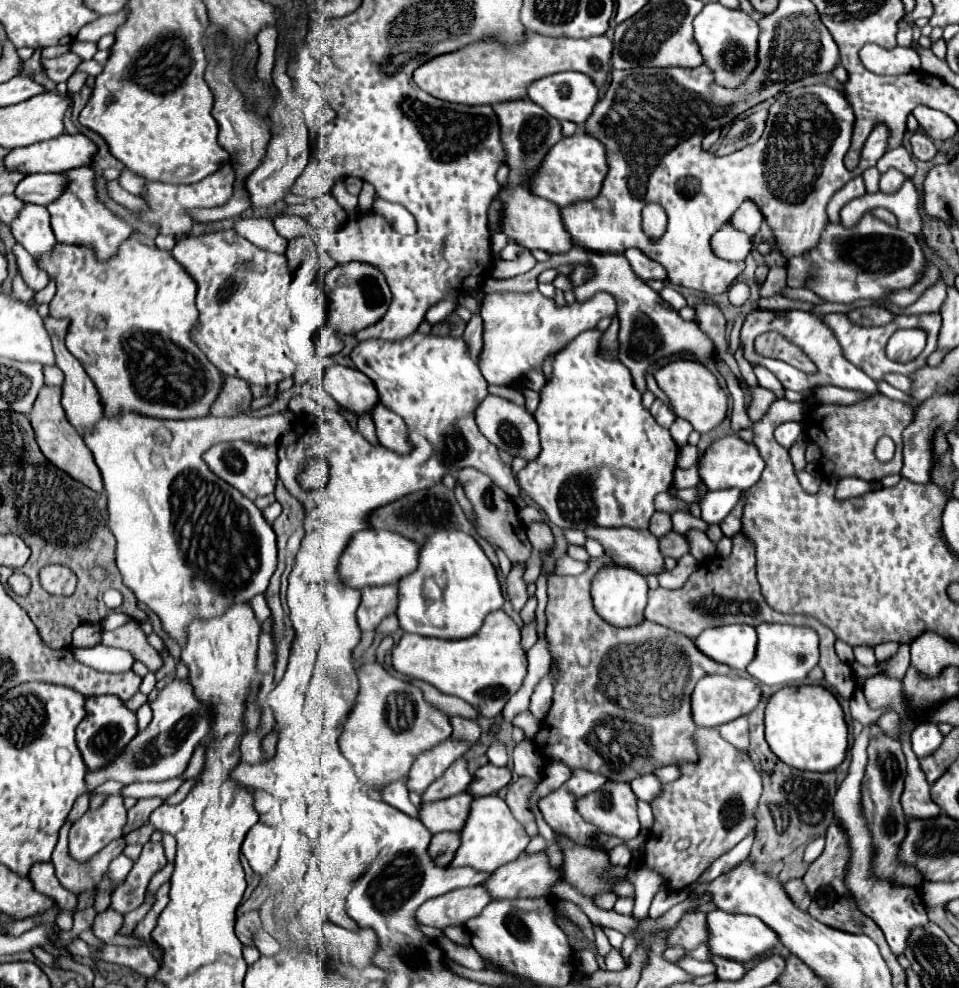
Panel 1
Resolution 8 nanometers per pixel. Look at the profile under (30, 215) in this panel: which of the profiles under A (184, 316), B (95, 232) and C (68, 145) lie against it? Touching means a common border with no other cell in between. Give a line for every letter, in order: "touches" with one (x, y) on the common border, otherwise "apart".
A: touches (46, 253)
B: touches (50, 224)
C: apart

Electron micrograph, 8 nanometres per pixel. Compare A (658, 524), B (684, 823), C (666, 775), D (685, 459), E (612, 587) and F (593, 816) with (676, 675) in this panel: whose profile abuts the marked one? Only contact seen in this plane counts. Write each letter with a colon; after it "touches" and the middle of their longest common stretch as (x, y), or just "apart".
A: apart
B: touches (697, 750)
C: touches (666, 765)
D: apart
E: touches (595, 608)
F: touches (619, 780)

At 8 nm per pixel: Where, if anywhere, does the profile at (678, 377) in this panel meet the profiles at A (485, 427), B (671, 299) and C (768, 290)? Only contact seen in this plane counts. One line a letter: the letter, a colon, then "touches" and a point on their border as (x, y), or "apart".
A: apart
B: apart
C: apart

